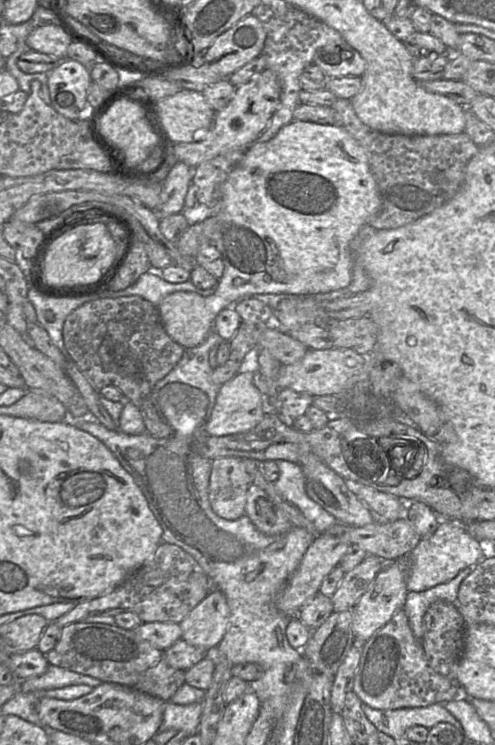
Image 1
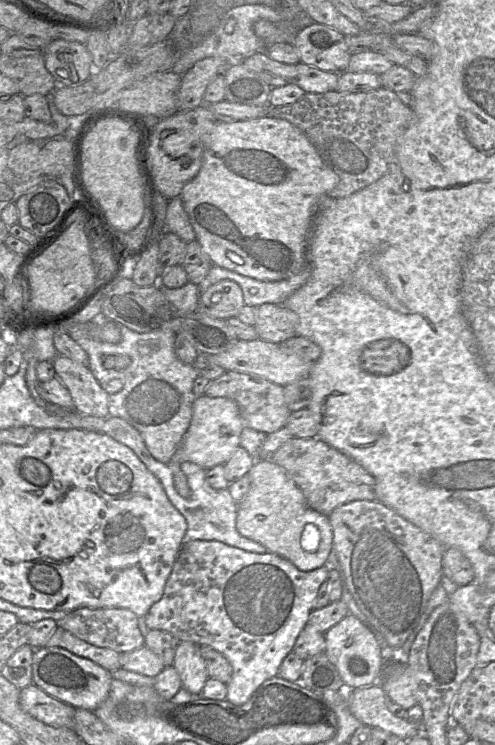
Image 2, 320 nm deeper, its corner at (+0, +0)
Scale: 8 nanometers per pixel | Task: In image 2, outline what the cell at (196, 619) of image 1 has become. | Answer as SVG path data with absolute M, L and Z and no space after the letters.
M180 641L172 665L180 676L182 688L200 695L209 678L200 646L190 641Z

